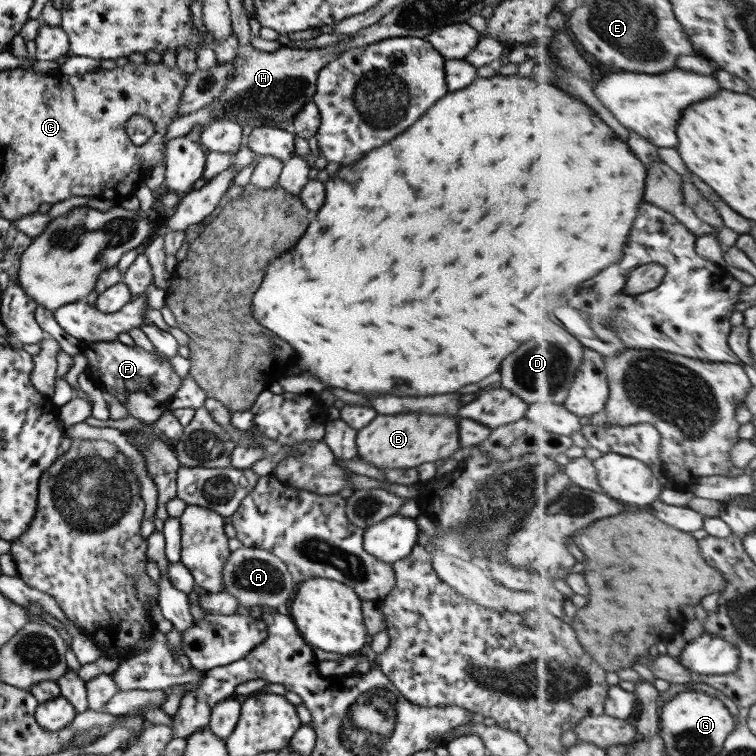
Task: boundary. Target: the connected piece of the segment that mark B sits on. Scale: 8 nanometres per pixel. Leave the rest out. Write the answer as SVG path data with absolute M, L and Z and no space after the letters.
M425 414L375 416L365 428L356 431L355 444L356 455L361 461L377 469L415 469L421 462L447 458L459 448L455 420L449 416Z

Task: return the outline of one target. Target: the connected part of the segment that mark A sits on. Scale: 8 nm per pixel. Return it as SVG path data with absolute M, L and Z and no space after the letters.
M240 547L229 551L221 569L221 590L231 596L239 596L247 608L260 605L266 610L281 606L289 598L289 592L295 590L294 582L285 564L271 552L261 548Z

